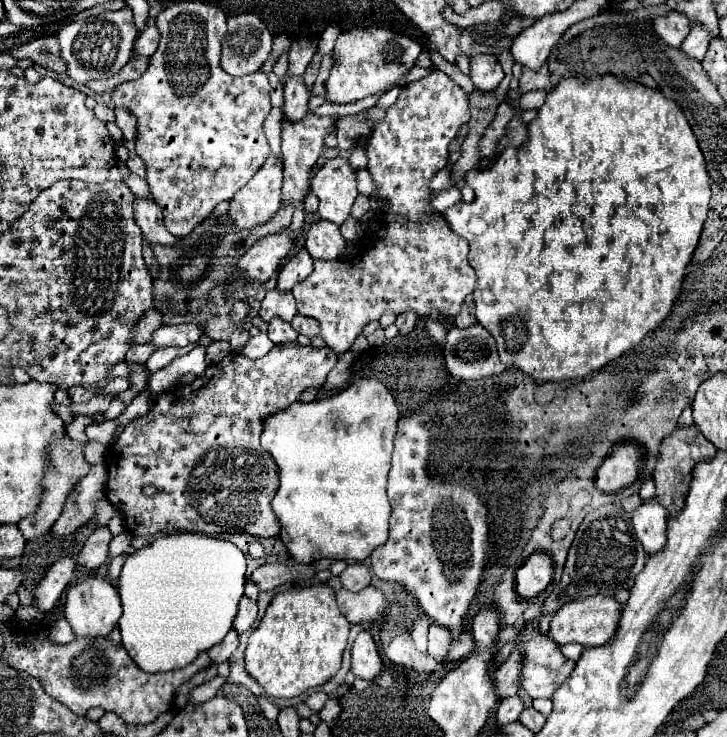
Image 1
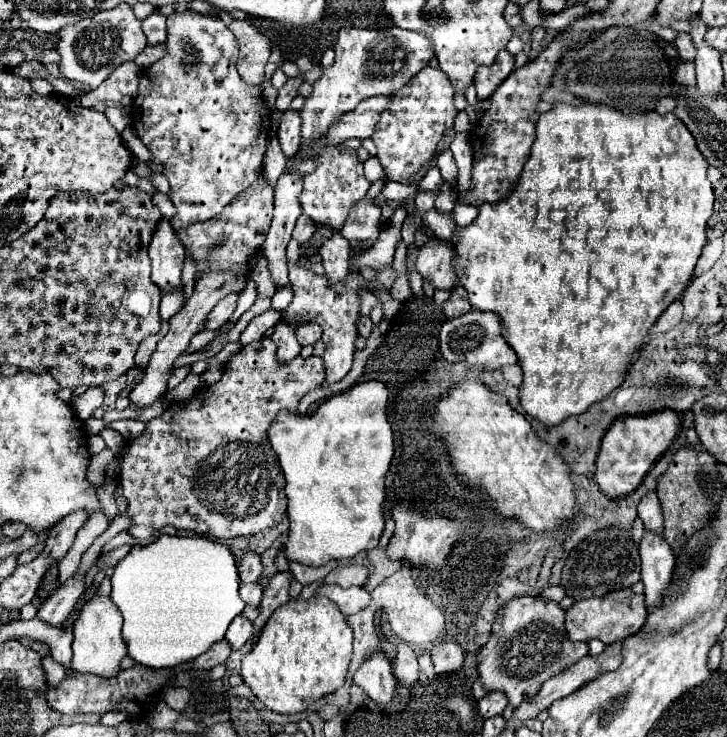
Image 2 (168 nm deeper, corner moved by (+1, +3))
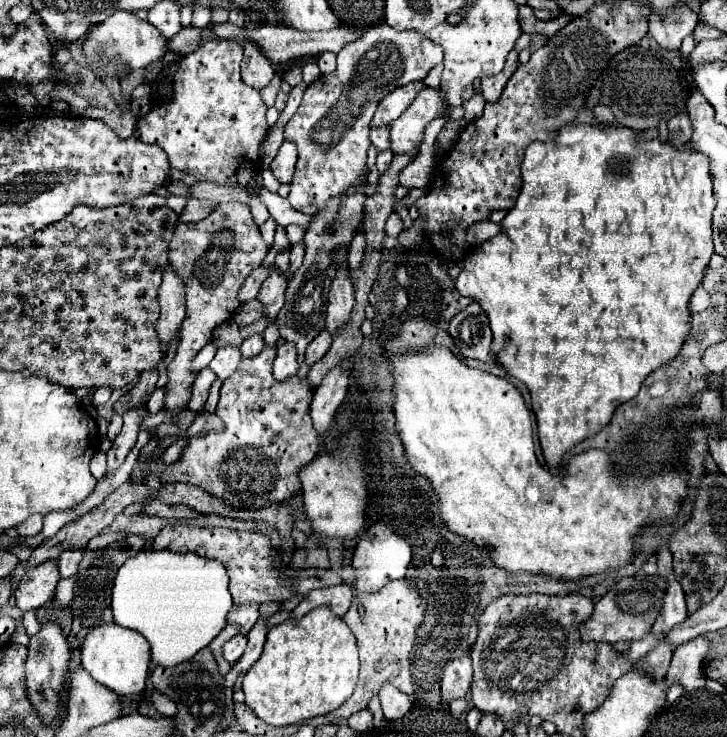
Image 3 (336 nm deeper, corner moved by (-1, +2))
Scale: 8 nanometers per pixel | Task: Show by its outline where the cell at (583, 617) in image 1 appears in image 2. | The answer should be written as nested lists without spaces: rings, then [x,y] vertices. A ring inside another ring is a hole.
[[[620,589],[620,591],[606,593],[602,597],[590,597],[590,599],[576,601],[570,609],[566,609],[564,627],[566,627],[570,641],[600,639],[604,645],[612,645],[636,633],[644,625],[646,615],[648,611],[646,611],[644,595],[636,595],[630,589]]]

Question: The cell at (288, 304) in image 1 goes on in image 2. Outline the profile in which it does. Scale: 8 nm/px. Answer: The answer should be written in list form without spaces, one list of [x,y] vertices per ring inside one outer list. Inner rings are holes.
[[[268,309],[266,313],[254,317],[254,319],[250,321],[250,325],[246,327],[246,331],[242,333],[240,343],[242,343],[242,345],[248,345],[248,343],[252,343],[252,341],[258,341],[260,337],[264,337],[266,329],[274,327],[274,325],[280,321],[280,317],[282,317],[282,315],[280,315],[276,309]]]

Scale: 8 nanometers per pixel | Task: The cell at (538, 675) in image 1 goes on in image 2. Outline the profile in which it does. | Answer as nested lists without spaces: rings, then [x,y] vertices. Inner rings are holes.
[[[536,597],[512,599],[496,617],[490,641],[478,653],[478,675],[486,691],[504,691],[512,705],[534,697],[540,685],[578,663],[588,653],[586,643],[574,643],[564,631],[564,609],[558,603],[544,603]]]

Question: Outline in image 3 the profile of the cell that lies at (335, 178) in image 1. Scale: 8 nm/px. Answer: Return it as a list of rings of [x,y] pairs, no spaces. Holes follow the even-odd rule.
[[[380,24],[370,28],[360,40],[346,44],[338,52],[338,68],[332,74],[324,74],[318,80],[314,80],[302,98],[302,104],[298,106],[296,114],[290,118],[290,122],[284,128],[284,140],[290,140],[298,148],[298,162],[294,180],[290,186],[288,202],[294,210],[314,216],[318,208],[326,204],[330,198],[344,198],[344,190],[358,186],[364,178],[362,170],[366,164],[366,150],[370,148],[370,120],[376,112],[378,102],[390,94],[394,88],[400,88],[404,84],[424,80],[426,74],[442,62],[442,50],[428,38],[424,38],[418,32],[398,32],[388,24]]]

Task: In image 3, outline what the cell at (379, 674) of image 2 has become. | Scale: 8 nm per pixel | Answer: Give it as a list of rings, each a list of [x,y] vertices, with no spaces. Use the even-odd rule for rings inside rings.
[[[384,684],[378,696],[380,696],[386,720],[400,720],[412,708],[412,702],[408,700],[408,696],[390,684]]]

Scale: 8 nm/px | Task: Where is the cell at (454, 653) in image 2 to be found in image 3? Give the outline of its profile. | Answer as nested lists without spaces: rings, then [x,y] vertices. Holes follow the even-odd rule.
[[[460,656],[460,658],[452,660],[446,666],[444,676],[440,680],[444,706],[456,698],[464,698],[470,690],[470,684],[472,684],[472,662],[470,662],[470,658]]]

